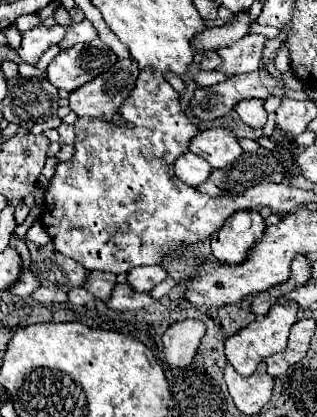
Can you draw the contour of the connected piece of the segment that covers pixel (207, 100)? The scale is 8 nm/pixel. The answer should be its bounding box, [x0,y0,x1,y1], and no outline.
[190,70,284,120]

